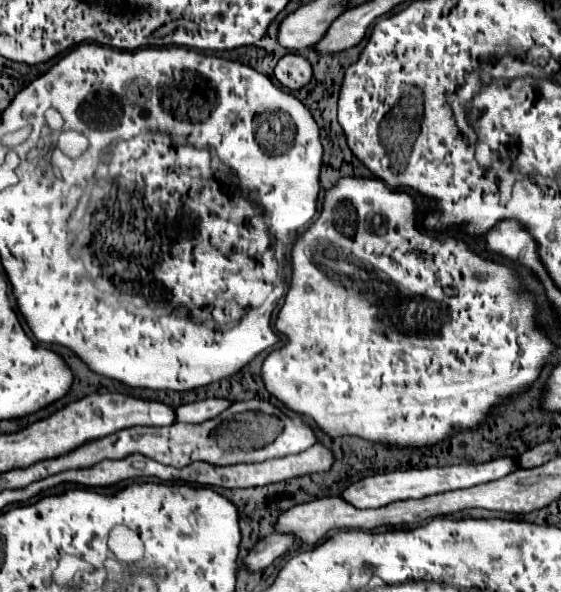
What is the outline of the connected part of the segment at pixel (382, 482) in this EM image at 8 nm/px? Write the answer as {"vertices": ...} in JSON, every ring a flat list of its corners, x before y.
{"vertices":[[498,457,498,459,486,461,486,463,478,463,478,465,472,463,472,465,452,465,452,467,390,471,390,473,370,475,370,477,364,477,364,479,352,483,342,493,342,497,360,509,376,509,376,507,384,507,384,505,388,505,392,501,400,501,400,499,420,499,420,497,428,497,432,493,446,493,446,491,454,491,454,489,466,489,472,485,488,483,488,481,506,477,518,469,520,469,518,457]]}

